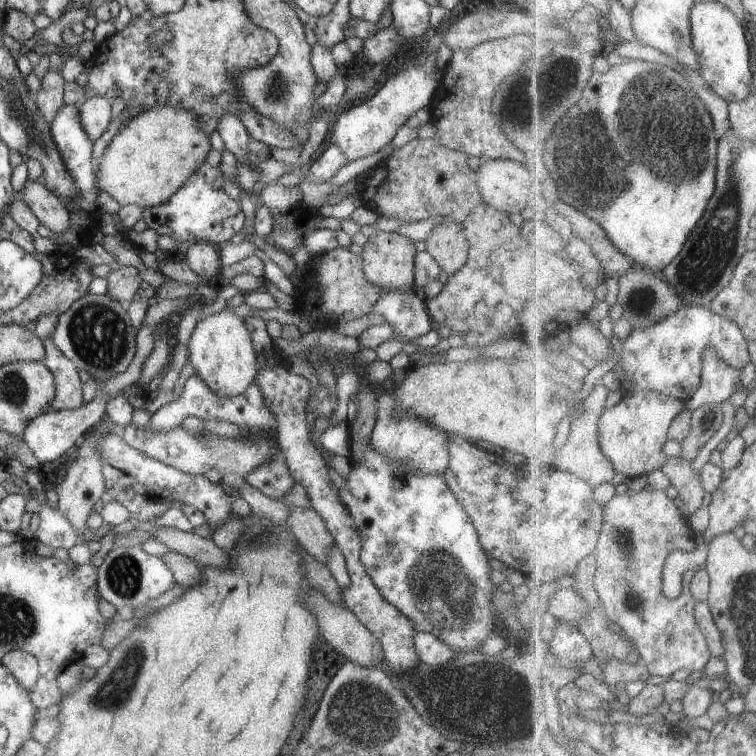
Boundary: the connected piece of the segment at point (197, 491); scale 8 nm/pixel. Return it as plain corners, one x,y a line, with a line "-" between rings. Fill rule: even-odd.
120,434
104,435
97,444
97,450
103,464
101,469
107,491
114,496
113,500
130,510
135,524
145,525
149,518
156,514
161,514
172,507
181,508
185,504
192,504
203,512
210,526
224,523
233,516
232,503
222,483
212,484
204,476
183,473
147,457
142,451
130,448
120,438

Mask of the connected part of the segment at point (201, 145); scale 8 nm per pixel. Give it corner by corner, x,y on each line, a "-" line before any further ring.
157,106
138,113
114,138
97,148
95,157
100,158
96,170
100,190
112,196
116,205
136,205
149,209
166,202
203,165
212,149
210,135
199,127
199,118
181,106

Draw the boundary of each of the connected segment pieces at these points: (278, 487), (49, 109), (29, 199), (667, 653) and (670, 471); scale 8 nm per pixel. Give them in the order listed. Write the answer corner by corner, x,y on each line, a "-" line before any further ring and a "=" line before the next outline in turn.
282,452
274,461
254,469
245,478
250,486
276,500
288,493
296,482
280,456
=
53,69
46,72
41,80
39,92
35,93
35,101
40,111
41,117
46,121
46,124
51,126
56,113
63,103
64,94
64,78
57,74
=
27,180
20,192
23,194
23,201
42,225
56,232
64,232
70,227
74,228
74,223
69,220
66,201
54,196
44,185
37,181
=
647,488
642,492
628,490
623,494
615,494
610,504
606,504
606,524
604,534
600,540
600,570
598,570
598,590
606,606
606,613
611,620
623,626
630,639
633,639
639,648
645,664
652,675
671,676
680,668
690,671
702,670
712,653
708,644
707,634
700,626
697,618
697,604
693,597
691,584
694,569
688,570
681,585
680,595
671,599
665,593
665,569
670,554
674,550
694,550
699,544
696,541
697,532
686,514
680,512
678,499
672,500
665,490
=
682,455
670,456
663,469
672,479
673,486
680,494
679,499
687,506
689,514
704,507
707,488
701,471
694,468
690,459
685,459

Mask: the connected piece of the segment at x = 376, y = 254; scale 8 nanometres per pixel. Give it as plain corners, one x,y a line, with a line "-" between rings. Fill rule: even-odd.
376,231
367,238
363,245
363,271
366,278
378,285
384,292
397,290
408,292
415,290
414,285
414,257
416,256
415,242
398,232

